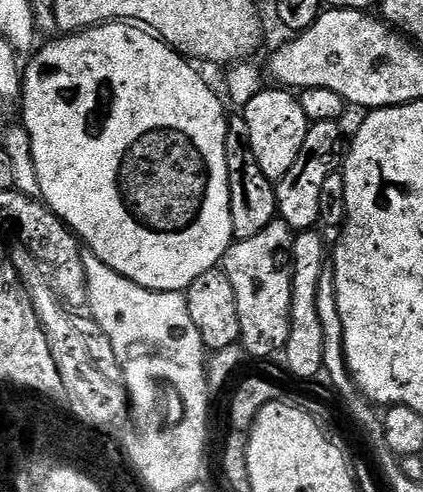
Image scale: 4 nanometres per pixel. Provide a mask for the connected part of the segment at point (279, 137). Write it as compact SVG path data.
M281 87L272 88L262 88L255 99L243 107L243 113L245 129L249 132L247 144L255 155L255 163L259 163L259 171L263 171L269 181L276 183L283 175L287 175L287 171L291 171L291 163L295 163L299 156L311 123L307 115L303 115L300 100L292 92Z

